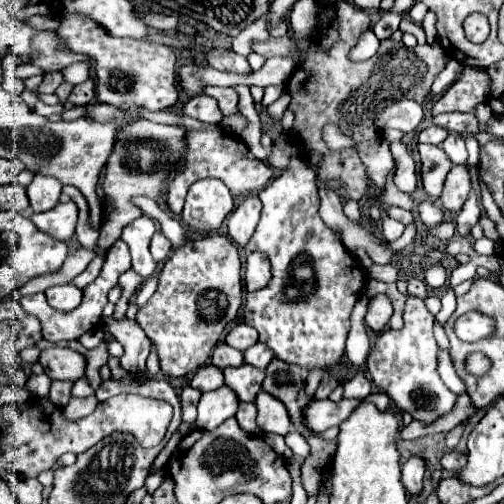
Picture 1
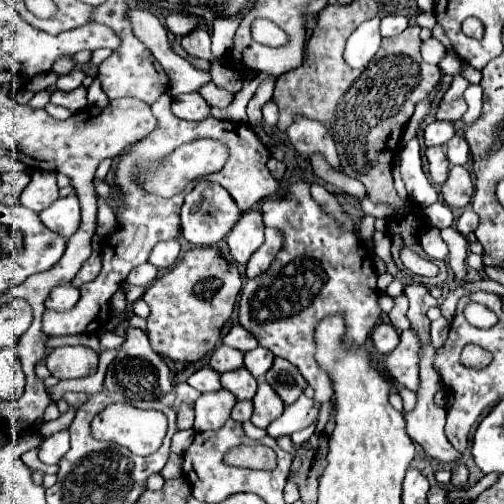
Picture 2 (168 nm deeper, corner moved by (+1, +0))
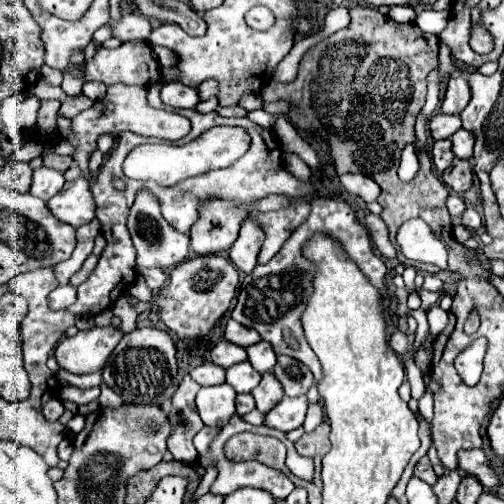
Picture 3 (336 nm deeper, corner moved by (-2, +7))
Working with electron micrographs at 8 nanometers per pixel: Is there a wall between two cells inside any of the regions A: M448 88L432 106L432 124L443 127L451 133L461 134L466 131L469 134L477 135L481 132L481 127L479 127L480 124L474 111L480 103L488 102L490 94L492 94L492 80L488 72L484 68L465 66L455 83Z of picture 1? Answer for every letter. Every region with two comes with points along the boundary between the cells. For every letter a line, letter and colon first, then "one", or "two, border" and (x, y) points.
A: two, border (473, 112), (447, 111), (433, 116)

